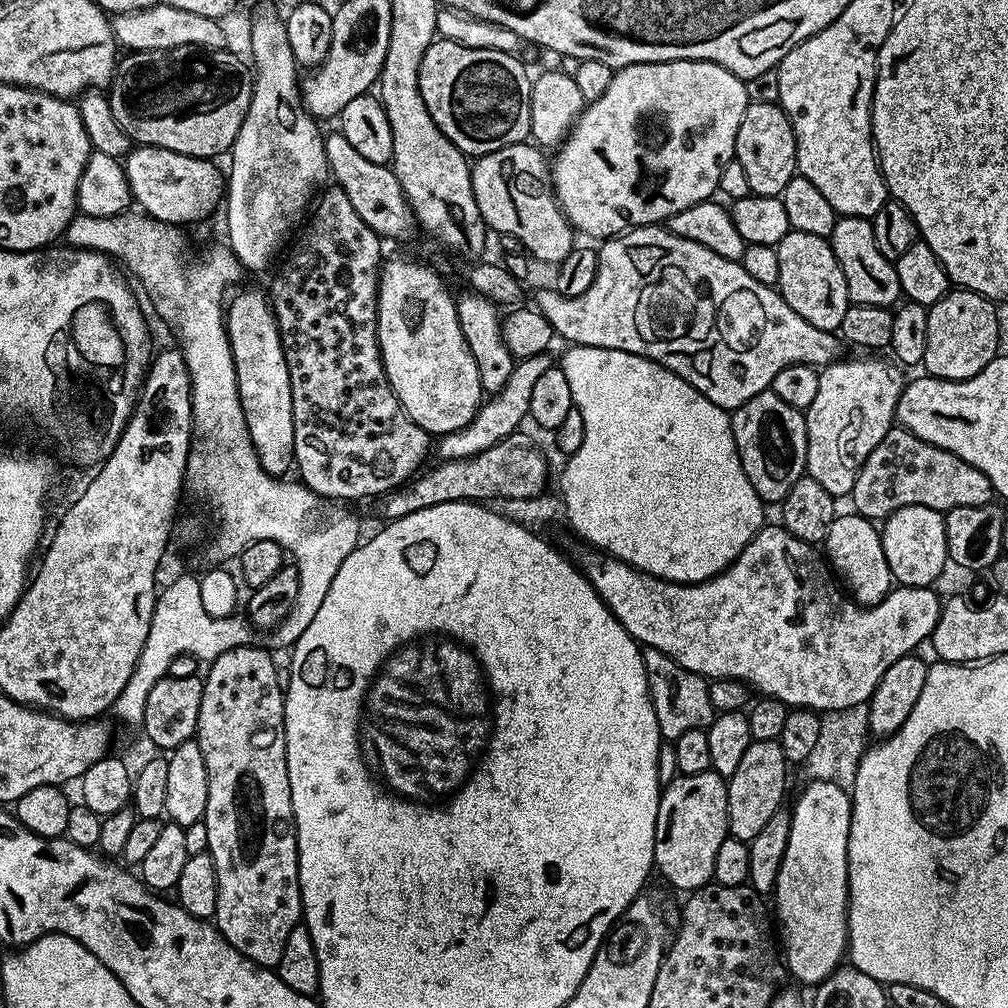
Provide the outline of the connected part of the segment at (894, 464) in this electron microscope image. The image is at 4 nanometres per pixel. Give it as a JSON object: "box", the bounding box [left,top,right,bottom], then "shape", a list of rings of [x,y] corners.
{"box":[850,426,993,522],"shape":[[[899,426],[892,427],[886,438],[882,438],[882,442],[874,446],[870,458],[866,458],[854,482],[854,490],[850,497],[854,512],[873,522],[887,520],[890,514],[894,514],[894,510],[902,510],[902,506],[930,506],[945,513],[958,506],[982,506],[993,503],[993,500],[992,483],[990,478],[986,478],[986,474],[982,474],[982,470],[970,466],[970,462],[918,438]]]}

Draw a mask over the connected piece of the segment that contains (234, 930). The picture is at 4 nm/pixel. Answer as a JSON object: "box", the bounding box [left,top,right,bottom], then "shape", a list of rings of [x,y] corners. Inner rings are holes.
{"box":[195,646,302,969],"shape":[[[249,646],[226,650],[217,660],[207,665],[208,676],[203,677],[202,706],[198,714],[198,726],[195,739],[199,741],[202,754],[205,755],[206,774],[208,775],[209,797],[206,800],[206,810],[203,817],[206,826],[206,842],[208,855],[214,862],[214,870],[218,878],[218,906],[214,917],[214,927],[237,948],[242,955],[261,964],[264,968],[275,969],[282,958],[283,947],[286,946],[287,936],[293,927],[302,920],[300,907],[300,871],[298,870],[298,842],[296,841],[296,819],[290,798],[290,778],[286,766],[286,746],[284,745],[284,694],[282,676],[276,673],[276,664],[272,656],[264,648]]]}

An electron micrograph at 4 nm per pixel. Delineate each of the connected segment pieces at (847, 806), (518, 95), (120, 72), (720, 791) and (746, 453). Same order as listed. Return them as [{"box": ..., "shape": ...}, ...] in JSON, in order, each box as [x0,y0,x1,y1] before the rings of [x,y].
[{"box":[749,779,852,986],"shape":[[[809,779],[808,785],[800,792],[800,797],[796,800],[796,805],[792,808],[792,818],[787,813],[787,809],[781,808],[776,811],[773,817],[763,826],[760,834],[749,841],[749,885],[760,895],[769,895],[769,891],[776,884],[776,908],[774,904],[774,916],[778,921],[778,932],[782,937],[782,960],[792,971],[792,976],[796,980],[801,980],[804,984],[815,986],[823,982],[835,968],[841,967],[848,950],[848,839],[850,838],[850,826],[852,825],[852,798],[849,792],[836,786],[834,782]]]},{"box":[418,38,533,157],"shape":[[[437,38],[426,50],[418,70],[418,86],[430,118],[455,148],[469,157],[486,156],[504,146],[529,139],[530,90],[533,77],[528,76],[519,55],[462,46],[453,40]]]},{"box":[106,48,254,158],"shape":[[[175,48],[121,55],[106,92],[112,117],[137,145],[148,144],[187,156],[217,158],[223,152],[225,155],[238,138],[238,130],[242,130],[254,87],[253,73],[249,69],[247,72],[243,62],[228,51]]]},{"box":[654,772,728,894],"shape":[[[717,772],[702,774],[677,774],[662,788],[656,841],[654,842],[654,868],[661,872],[684,894],[703,888],[713,879],[718,848],[728,838],[728,786],[725,777]]]},{"box":[731,391,806,502],"shape":[[[766,391],[758,393],[754,398],[750,398],[742,407],[735,409],[731,413],[732,433],[736,449],[742,462],[742,470],[746,470],[746,478],[750,478],[750,486],[760,495],[760,499],[765,502],[783,502],[790,486],[798,482],[800,476],[806,472],[806,422],[804,412],[794,406],[786,406],[778,394]]]}]

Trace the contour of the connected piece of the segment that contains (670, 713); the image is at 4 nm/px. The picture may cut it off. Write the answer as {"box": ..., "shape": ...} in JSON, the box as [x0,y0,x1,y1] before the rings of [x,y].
{"box":[643,648,714,742],"shape":[[[644,648],[643,654],[648,679],[648,696],[652,699],[661,737],[665,741],[675,742],[681,734],[686,734],[686,730],[707,729],[714,720],[714,709],[708,689],[709,681],[678,666],[678,662],[674,662],[658,650]]]}

